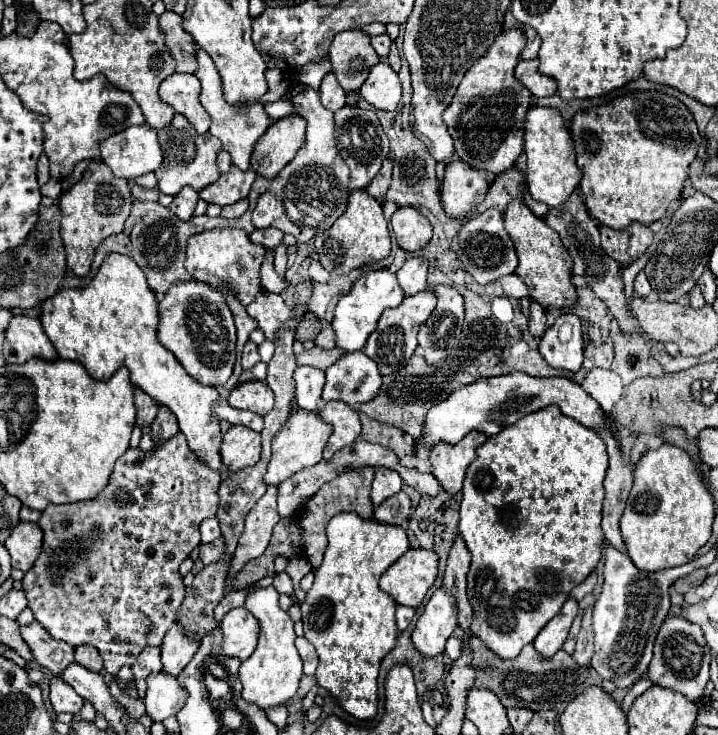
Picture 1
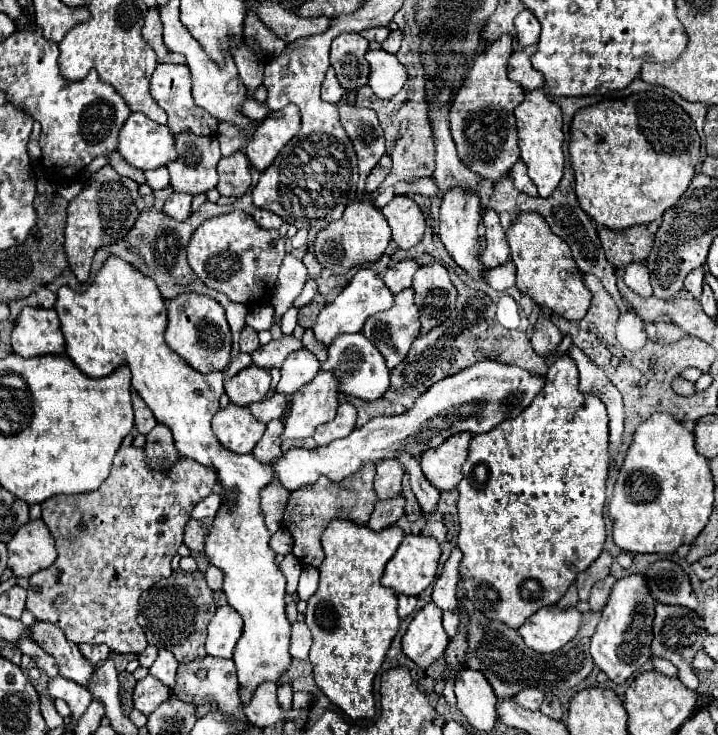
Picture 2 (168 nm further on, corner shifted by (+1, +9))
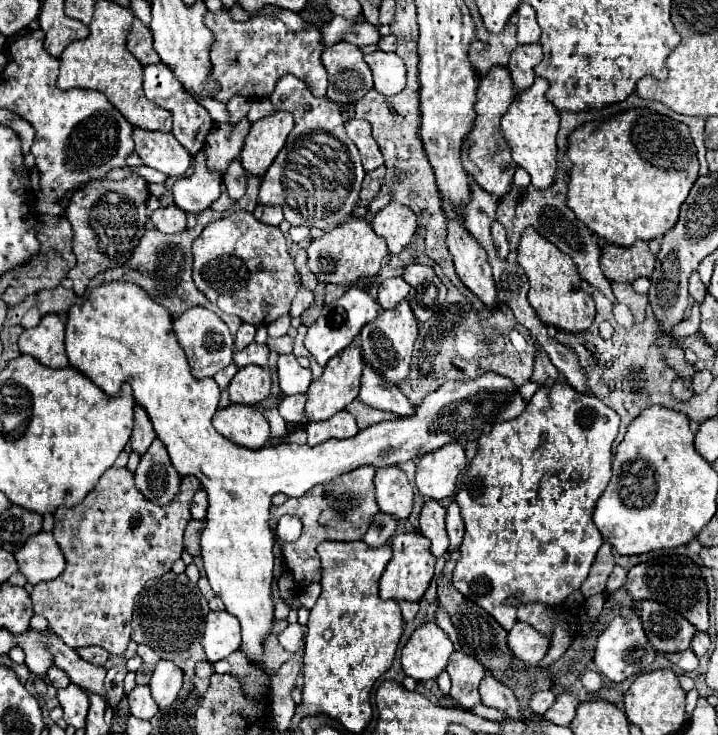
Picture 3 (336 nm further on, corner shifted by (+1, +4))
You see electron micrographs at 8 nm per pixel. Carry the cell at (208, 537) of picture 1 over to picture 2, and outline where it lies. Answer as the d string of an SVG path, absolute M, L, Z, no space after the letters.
M211 493L209 497L201 499L195 507L193 507L193 513L191 517L193 519L205 519L205 517L213 517L221 507L221 495L219 493Z

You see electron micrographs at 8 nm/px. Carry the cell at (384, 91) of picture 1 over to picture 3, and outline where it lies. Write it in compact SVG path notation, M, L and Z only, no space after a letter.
M375 50L365 54L365 62L373 72L375 90L383 96L395 96L405 88L405 64L397 54Z

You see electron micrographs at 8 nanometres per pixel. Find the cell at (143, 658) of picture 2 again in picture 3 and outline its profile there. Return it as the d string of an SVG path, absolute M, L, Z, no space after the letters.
M141 644L141 646L137 648L137 654L141 656L141 660L143 660L145 664L151 664L151 666L157 666L157 662L161 660L159 654L157 654L155 650L151 650L149 646L145 646L145 644Z

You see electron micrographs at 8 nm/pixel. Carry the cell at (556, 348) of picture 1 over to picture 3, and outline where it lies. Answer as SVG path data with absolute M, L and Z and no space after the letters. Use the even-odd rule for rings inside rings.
M555 382L551 388L539 388L533 396L533 400L529 400L529 406L523 414L519 414L517 418L509 420L509 422L501 422L497 426L493 426L493 430L489 434L485 434L485 438L479 438L479 446L477 446L477 454L473 456L473 460L469 462L469 470L463 478L461 490L457 494L457 504L461 508L461 516L465 522L465 536L463 536L463 544L461 544L461 558L453 570L453 586L467 598L471 598L475 604L479 604L483 610L487 610L505 630L511 630L517 622L517 608L521 604L529 604L529 602L543 602L547 606L559 606L563 604L563 600L579 590L581 582L587 578L589 568L595 560L597 550L603 544L603 536L597 530L595 522L593 522L593 510L597 500L601 498L601 494L607 488L607 482L611 478L611 444L617 436L619 430L619 418L617 414L605 406L605 404L596 396L580 393L573 390L573 387L565 382ZM583 412L589 412L593 418L581 420L579 416Z

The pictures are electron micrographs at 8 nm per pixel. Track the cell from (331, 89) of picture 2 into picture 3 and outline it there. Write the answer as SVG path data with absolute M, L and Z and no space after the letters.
M225 8L219 14L207 12L207 26L217 38L211 54L213 78L221 82L221 94L217 94L217 100L227 104L235 94L267 98L273 92L277 78L287 72L295 76L299 76L299 72L307 72L305 82L311 92L315 96L327 94L327 70L321 64L321 32L315 26L291 32L277 18L251 18L243 24L235 24L229 20Z

